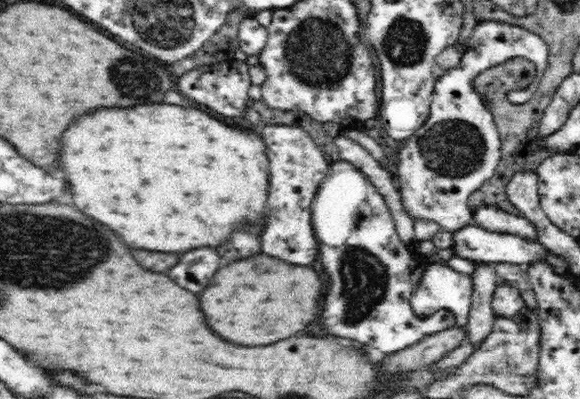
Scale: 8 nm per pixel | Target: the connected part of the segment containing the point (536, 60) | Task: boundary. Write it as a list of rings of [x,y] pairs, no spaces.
[[[478,21],[473,28],[471,36],[466,40],[465,52],[459,66],[448,69],[435,82],[432,100],[430,100],[428,119],[412,134],[402,142],[400,154],[398,154],[398,190],[402,207],[410,215],[412,222],[432,221],[440,225],[442,229],[451,233],[465,226],[472,225],[472,212],[468,206],[469,196],[479,190],[486,180],[494,176],[501,162],[500,137],[497,126],[493,122],[491,110],[486,103],[474,92],[473,81],[480,73],[488,68],[506,64],[512,58],[525,58],[536,67],[535,81],[523,92],[516,91],[507,94],[507,99],[514,104],[524,104],[532,99],[532,96],[540,88],[540,78],[543,77],[548,68],[550,52],[547,44],[541,36],[518,28],[506,22]]]

